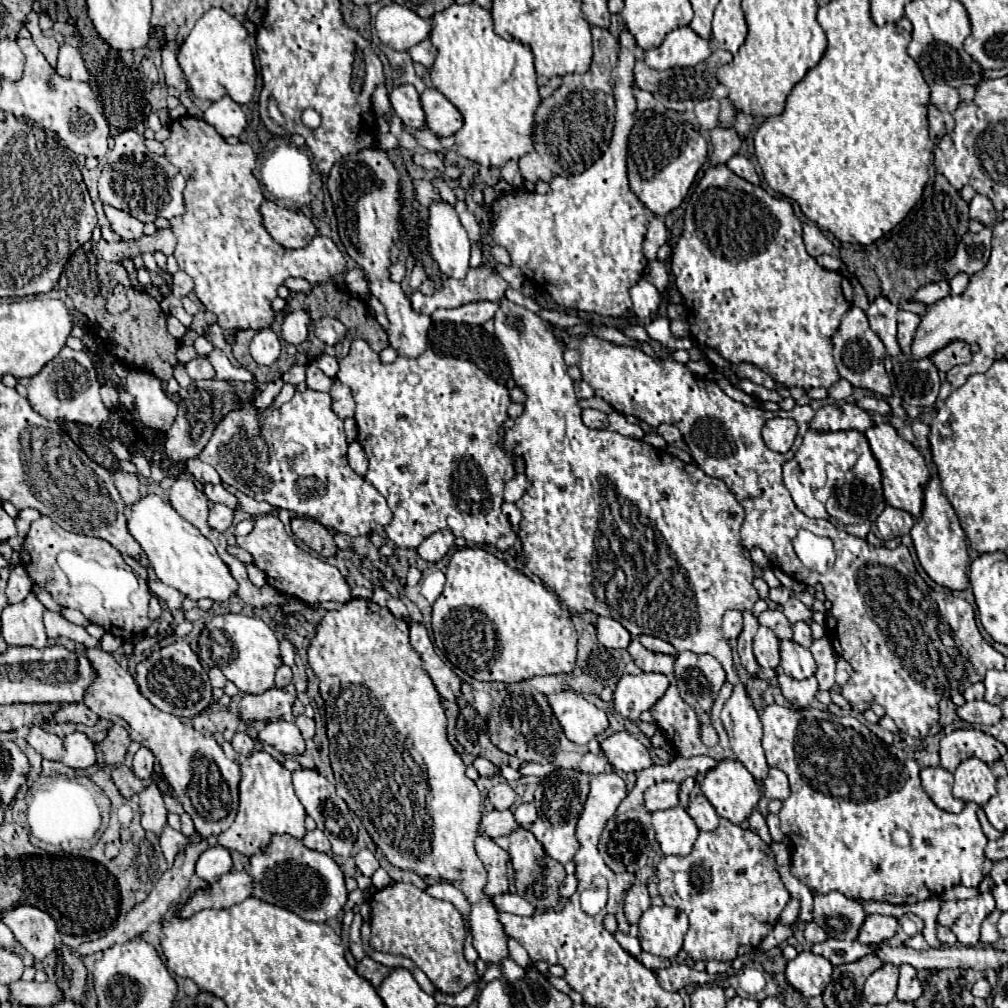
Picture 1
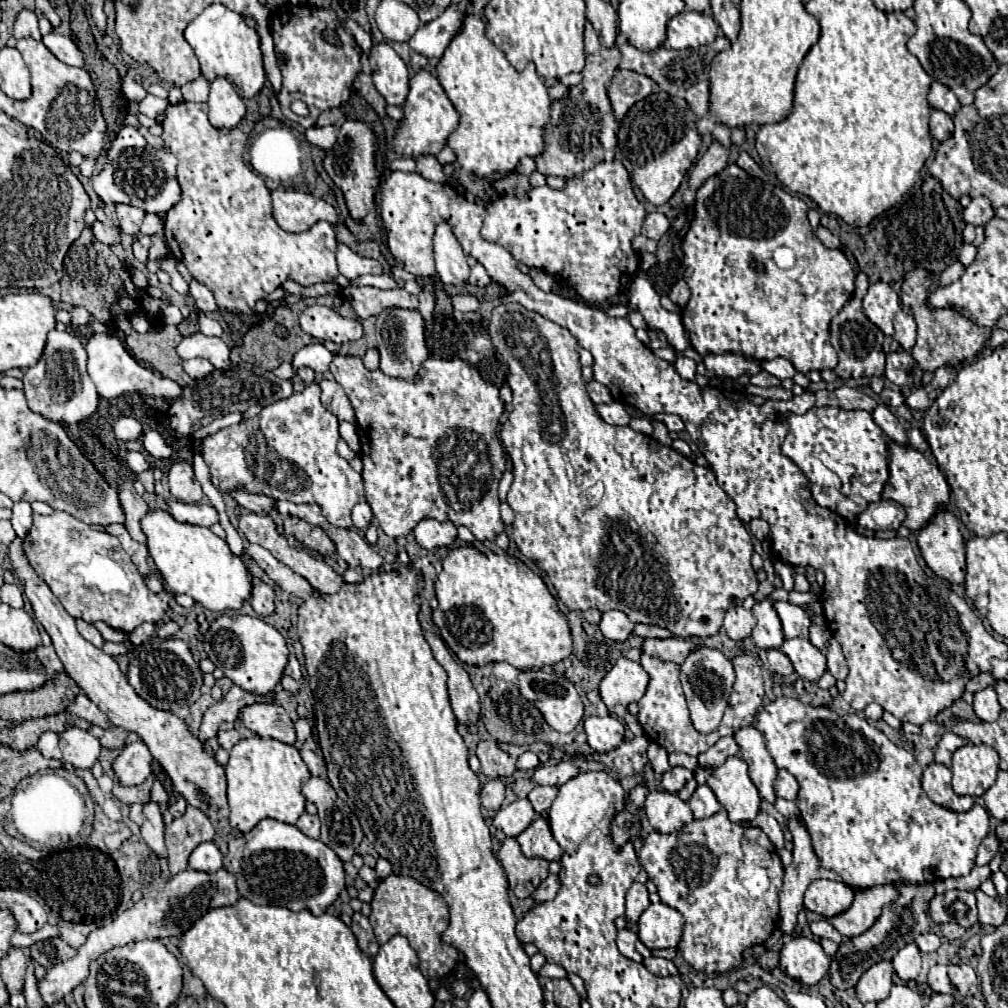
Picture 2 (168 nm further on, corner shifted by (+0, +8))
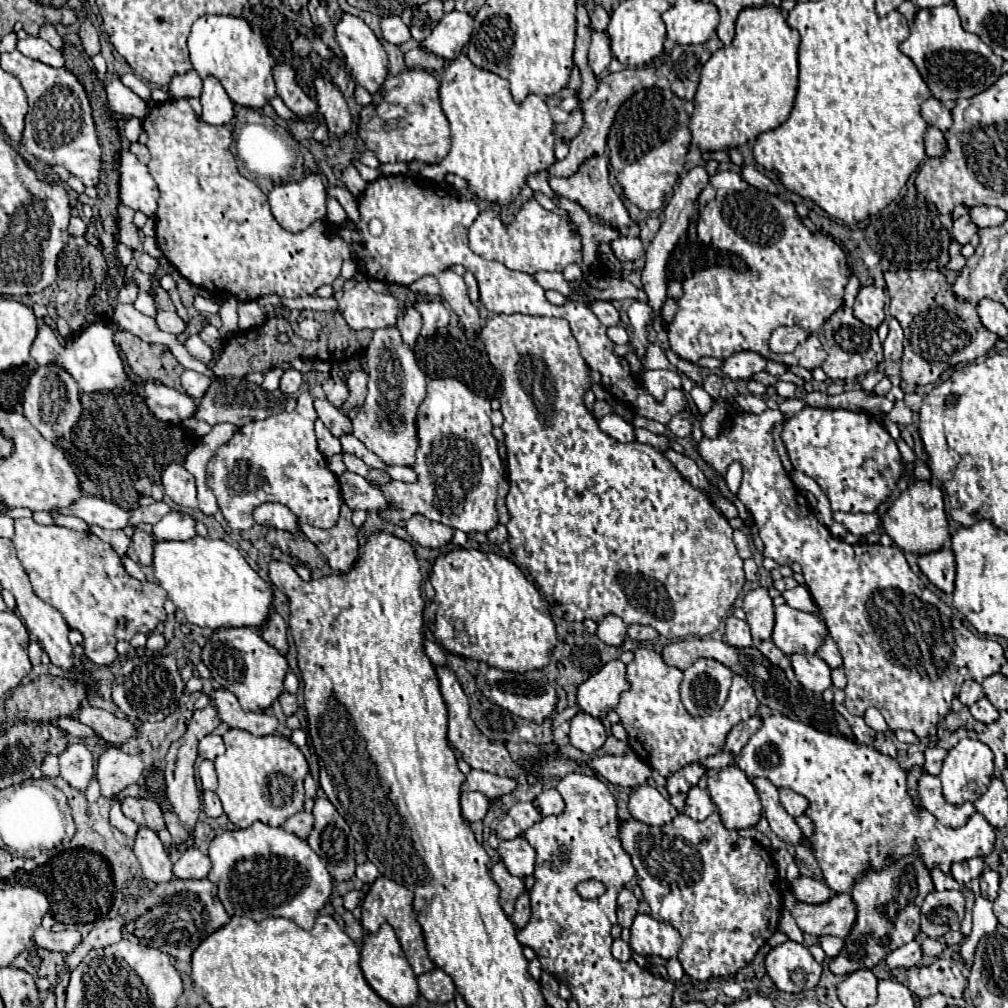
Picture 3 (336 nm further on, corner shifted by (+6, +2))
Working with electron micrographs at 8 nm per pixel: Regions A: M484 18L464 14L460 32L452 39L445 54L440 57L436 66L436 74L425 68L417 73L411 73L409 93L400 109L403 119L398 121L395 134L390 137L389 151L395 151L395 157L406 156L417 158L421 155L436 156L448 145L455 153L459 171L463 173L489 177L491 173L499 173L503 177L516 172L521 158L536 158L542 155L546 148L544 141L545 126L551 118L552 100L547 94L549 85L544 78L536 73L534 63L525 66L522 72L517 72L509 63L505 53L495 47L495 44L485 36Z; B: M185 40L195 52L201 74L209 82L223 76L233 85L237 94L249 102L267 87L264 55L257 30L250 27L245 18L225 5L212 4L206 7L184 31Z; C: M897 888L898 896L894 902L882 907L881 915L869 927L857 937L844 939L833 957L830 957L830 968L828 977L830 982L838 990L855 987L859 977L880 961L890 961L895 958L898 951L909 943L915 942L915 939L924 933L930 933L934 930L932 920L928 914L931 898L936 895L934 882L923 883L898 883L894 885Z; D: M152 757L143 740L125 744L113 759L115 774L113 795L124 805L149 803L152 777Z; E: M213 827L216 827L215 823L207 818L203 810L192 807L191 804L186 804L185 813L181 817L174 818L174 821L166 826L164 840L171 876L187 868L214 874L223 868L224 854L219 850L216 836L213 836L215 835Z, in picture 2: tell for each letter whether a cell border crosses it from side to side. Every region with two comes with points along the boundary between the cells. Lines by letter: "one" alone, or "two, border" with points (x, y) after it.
A: two, border (436, 74), (444, 93), (458, 115), (458, 122), (448, 135), (446, 144)
B: one
C: one
D: two, border (151, 777), (148, 777), (139, 784), (133, 785), (123, 785), (115, 781)
E: two, border (215, 841), (201, 842), (190, 853), (187, 860), (188, 867)

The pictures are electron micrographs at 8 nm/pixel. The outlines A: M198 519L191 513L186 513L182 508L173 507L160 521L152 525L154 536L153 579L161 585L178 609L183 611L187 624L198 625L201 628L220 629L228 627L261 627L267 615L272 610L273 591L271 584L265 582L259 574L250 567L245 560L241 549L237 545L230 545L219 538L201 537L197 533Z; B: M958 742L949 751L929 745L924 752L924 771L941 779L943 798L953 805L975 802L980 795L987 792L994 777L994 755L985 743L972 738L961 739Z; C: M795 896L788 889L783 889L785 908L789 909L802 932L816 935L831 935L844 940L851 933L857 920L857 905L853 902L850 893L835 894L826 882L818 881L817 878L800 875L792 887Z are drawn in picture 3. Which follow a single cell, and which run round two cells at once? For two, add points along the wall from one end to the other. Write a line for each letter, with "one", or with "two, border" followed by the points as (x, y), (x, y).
A: two, border (197, 534), (184, 540), (171, 539), (158, 540), (156, 542)
B: two, border (948, 751), (942, 760), (942, 767), (938, 776)
C: two, border (835, 894), (819, 904), (802, 902), (795, 895)

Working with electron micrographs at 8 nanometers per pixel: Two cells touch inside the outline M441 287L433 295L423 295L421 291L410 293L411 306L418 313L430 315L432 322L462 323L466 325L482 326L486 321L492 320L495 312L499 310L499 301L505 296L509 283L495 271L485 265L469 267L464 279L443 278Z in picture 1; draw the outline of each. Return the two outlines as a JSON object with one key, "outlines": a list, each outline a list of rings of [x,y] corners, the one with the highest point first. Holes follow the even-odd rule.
{"outlines":[[[[485,265],[469,267],[464,279],[443,278],[441,287],[433,295],[423,295],[421,291],[410,293],[411,306],[418,313],[430,315],[436,309],[456,309],[461,305],[476,301],[499,302],[505,296],[509,283]]],[[[476,301],[461,305],[456,309],[436,309],[431,314],[432,322],[462,323],[466,325],[482,326],[486,321],[492,320],[495,312],[499,310],[499,303],[495,301]]]]}

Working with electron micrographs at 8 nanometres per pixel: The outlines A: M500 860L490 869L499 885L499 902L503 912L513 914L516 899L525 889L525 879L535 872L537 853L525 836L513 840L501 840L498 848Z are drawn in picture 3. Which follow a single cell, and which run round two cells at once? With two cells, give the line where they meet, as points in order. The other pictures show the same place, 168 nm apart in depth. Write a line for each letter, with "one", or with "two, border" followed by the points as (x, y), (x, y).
A: two, border (500, 859), (510, 872), (523, 878)

